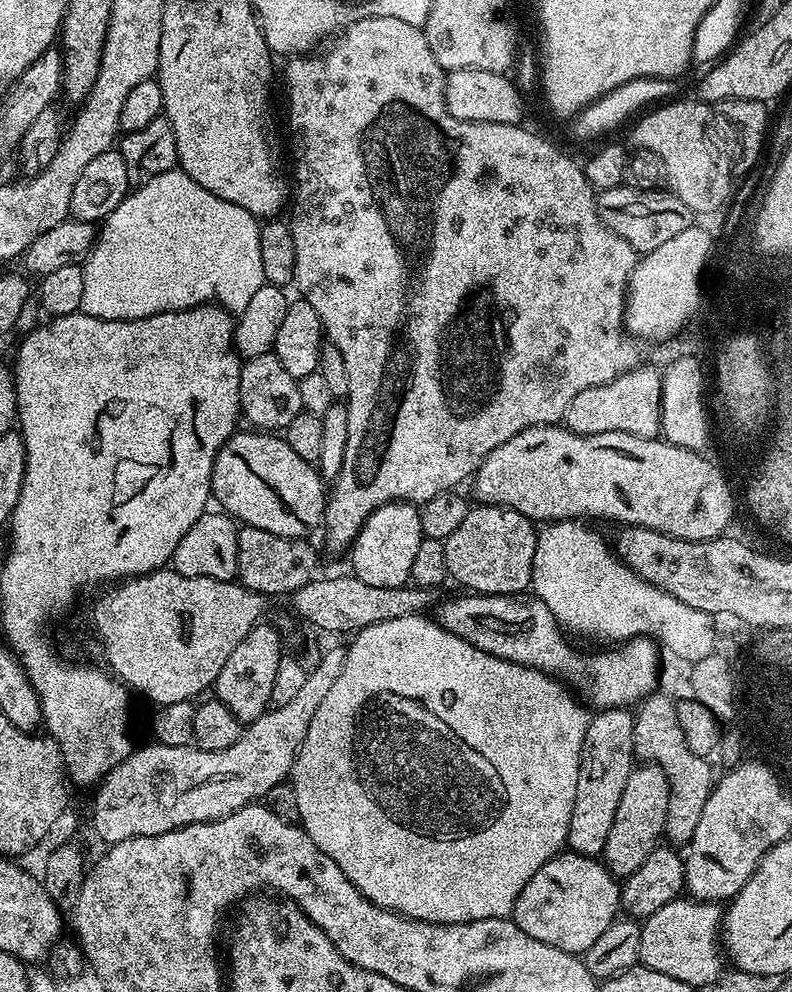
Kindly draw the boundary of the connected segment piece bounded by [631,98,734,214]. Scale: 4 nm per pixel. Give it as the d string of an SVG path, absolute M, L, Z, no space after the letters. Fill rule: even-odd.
M699 98L680 99L661 103L647 114L641 115L641 120L632 128L631 147L650 154L658 154L658 158L662 158L662 166L666 166L667 187L671 195L682 198L682 202L690 206L693 214L716 212L724 203L724 207L729 203L733 195L731 192L734 180L726 168L716 161L716 156L708 145L709 105Z

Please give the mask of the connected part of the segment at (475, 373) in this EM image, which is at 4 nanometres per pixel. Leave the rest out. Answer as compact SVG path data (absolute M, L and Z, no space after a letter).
M367 14L361 15L361 17L361 20L353 19L339 33L338 39L340 41L333 48L328 48L325 52L317 51L315 54L293 55L289 59L292 61L284 68L284 92L288 95L288 136L292 139L292 164L296 167L294 191L290 196L290 212L292 208L290 227L294 238L294 254L296 255L294 288L300 291L297 293L306 302L310 302L310 306L314 306L314 314L318 314L318 318L324 324L325 337L331 344L338 346L338 350L342 350L346 362L346 378L348 379L346 405L349 414L349 437L346 439L341 473L338 474L336 480L331 482L330 491L326 496L322 521L323 527L325 529L328 527L328 544L336 552L342 551L343 548L344 551L351 549L356 535L360 533L361 526L370 518L370 514L374 514L382 506L397 502L407 502L419 506L425 504L430 498L434 498L434 494L459 489L461 487L459 484L467 476L469 479L475 473L477 466L502 442L508 442L510 438L514 438L514 434L527 428L543 424L560 424L566 406L570 406L570 402L574 402L575 396L582 394L582 390L610 382L641 363L641 345L629 342L624 333L624 302L628 291L628 279L636 268L638 254L632 249L630 242L626 242L624 238L618 238L618 234L614 234L614 230L607 228L600 220L600 215L596 213L597 193L588 183L588 179L584 177L583 167L579 163L575 164L566 153L559 152L550 141L535 136L530 129L524 128L525 126L520 124L491 124L490 122L470 122L454 118L454 114L450 114L444 101L445 69L441 68L439 62L434 58L424 37L424 29L410 26L407 22L400 21L399 18Z

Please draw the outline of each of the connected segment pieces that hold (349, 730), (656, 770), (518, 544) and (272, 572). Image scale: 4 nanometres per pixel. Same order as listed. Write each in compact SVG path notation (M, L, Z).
M417 614L406 618L390 618L390 622L371 624L360 629L351 637L352 645L347 645L344 653L342 674L338 674L334 687L327 692L326 698L322 698L322 706L318 706L318 710L314 713L314 718L310 722L310 730L306 730L306 738L300 747L296 765L292 768L290 780L296 789L297 811L299 815L302 814L300 820L304 831L310 834L310 838L315 844L326 854L330 854L330 858L334 858L334 862L338 862L342 866L360 892L368 899L375 901L376 904L381 904L384 908L389 908L392 912L399 912L403 916L414 917L416 920L430 920L435 924L465 924L486 918L503 920L511 917L514 906L518 902L518 894L522 894L526 882L530 882L530 878L534 878L534 874L538 874L538 870L542 870L542 866L547 860L559 856L568 843L570 814L574 814L574 794L578 791L578 766L582 754L582 742L586 738L586 726L590 719L590 712L557 677L547 672L539 672L536 668L527 668L521 664L486 654L482 650L470 646L470 642L458 638L458 634L450 634L450 630L446 630L441 624L436 623L435 619L428 617L427 620L426 617L427 615Z
M644 762L633 767L630 778L626 778L626 790L622 790L622 802L618 802L602 857L603 864L613 876L627 878L642 866L642 862L646 862L646 858L650 858L664 836L669 802L668 779L657 764Z
M497 504L469 507L458 530L443 540L449 577L472 594L519 596L527 593L532 582L537 531L537 525L518 514L518 510L499 508Z
M249 528L239 529L240 538L238 544L238 556L240 571L239 583L245 588L263 594L265 597L284 596L299 590L309 584L317 575L316 552L304 538L291 540L278 534L270 534L266 530Z

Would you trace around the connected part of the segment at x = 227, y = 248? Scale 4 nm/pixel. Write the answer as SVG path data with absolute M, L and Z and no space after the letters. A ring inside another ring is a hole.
M176 166L133 187L124 197L124 201L103 220L99 228L98 235L82 264L86 278L86 286L82 289L82 311L103 320L137 320L159 312L182 312L189 308L197 308L199 304L213 302L221 308L227 308L233 314L238 314L246 310L246 302L250 302L250 298L254 298L254 293L266 282L262 274L262 242L257 217L242 210L242 206L234 206L234 202L226 202L226 198L218 198L218 194L210 194L210 190L198 186L194 178L190 178Z

